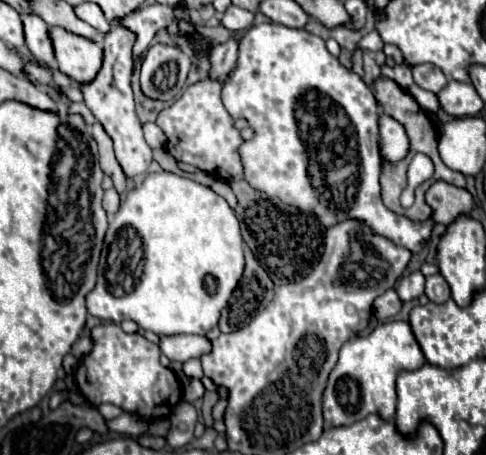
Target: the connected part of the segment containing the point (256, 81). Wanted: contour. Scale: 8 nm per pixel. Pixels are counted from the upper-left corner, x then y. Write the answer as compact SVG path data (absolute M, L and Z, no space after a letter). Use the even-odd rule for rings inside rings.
M262 23L250 27L240 39L238 61L222 85L222 103L234 119L246 119L254 131L254 139L240 145L244 179L250 183L250 187L314 215L326 229L342 223L344 219L360 219L360 223L368 223L376 235L392 239L392 243L398 247L408 251L422 249L422 243L426 243L434 223L428 219L424 225L418 225L404 215L388 211L382 203L376 97L358 73L348 71L336 57L328 53L324 39L308 33L306 29L292 29L278 23ZM302 121L306 121L304 137L322 137L318 139L324 143L324 147L318 145L318 153L324 155L322 159L312 155L312 149L302 139Z

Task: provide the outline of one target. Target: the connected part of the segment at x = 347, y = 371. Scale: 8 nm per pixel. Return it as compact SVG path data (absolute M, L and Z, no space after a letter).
M388 321L378 325L370 335L346 341L340 359L330 373L324 391L324 421L330 425L352 425L370 413L392 419L396 413L396 377L400 371L412 371L426 363L420 345L406 321Z

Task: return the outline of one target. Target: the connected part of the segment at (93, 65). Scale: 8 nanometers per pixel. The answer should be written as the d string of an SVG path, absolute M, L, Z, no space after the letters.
M50 27L50 39L62 73L80 83L88 83L96 77L102 65L102 47L98 43L82 35L72 35L62 27Z

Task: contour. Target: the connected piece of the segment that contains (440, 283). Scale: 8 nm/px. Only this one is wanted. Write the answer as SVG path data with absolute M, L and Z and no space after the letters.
M440 273L426 277L426 291L424 293L432 303L446 303L450 299L450 287Z

